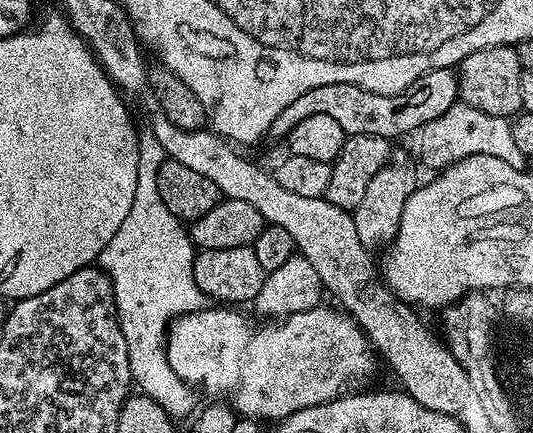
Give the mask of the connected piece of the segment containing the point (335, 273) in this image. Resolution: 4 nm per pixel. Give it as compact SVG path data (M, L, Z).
M155 112L150 124L150 130L160 141L167 158L172 158L189 166L199 174L204 174L214 182L220 193L227 199L245 201L260 212L264 221L273 227L286 230L289 233L293 246L298 253L309 261L318 273L321 286L328 290L340 301L339 306L352 318L369 339L369 344L386 359L399 381L405 394L414 397L424 408L440 412L442 409L442 393L448 391L448 399L470 399L472 395L468 375L462 366L451 355L447 346L420 321L419 315L411 304L403 303L379 277L378 269L369 255L369 250L358 238L358 231L354 226L351 212L339 209L332 205L324 196L318 198L299 196L278 184L276 177L256 165L254 162L238 155L236 150L223 136L219 136L210 129L184 131L174 125L163 112Z

